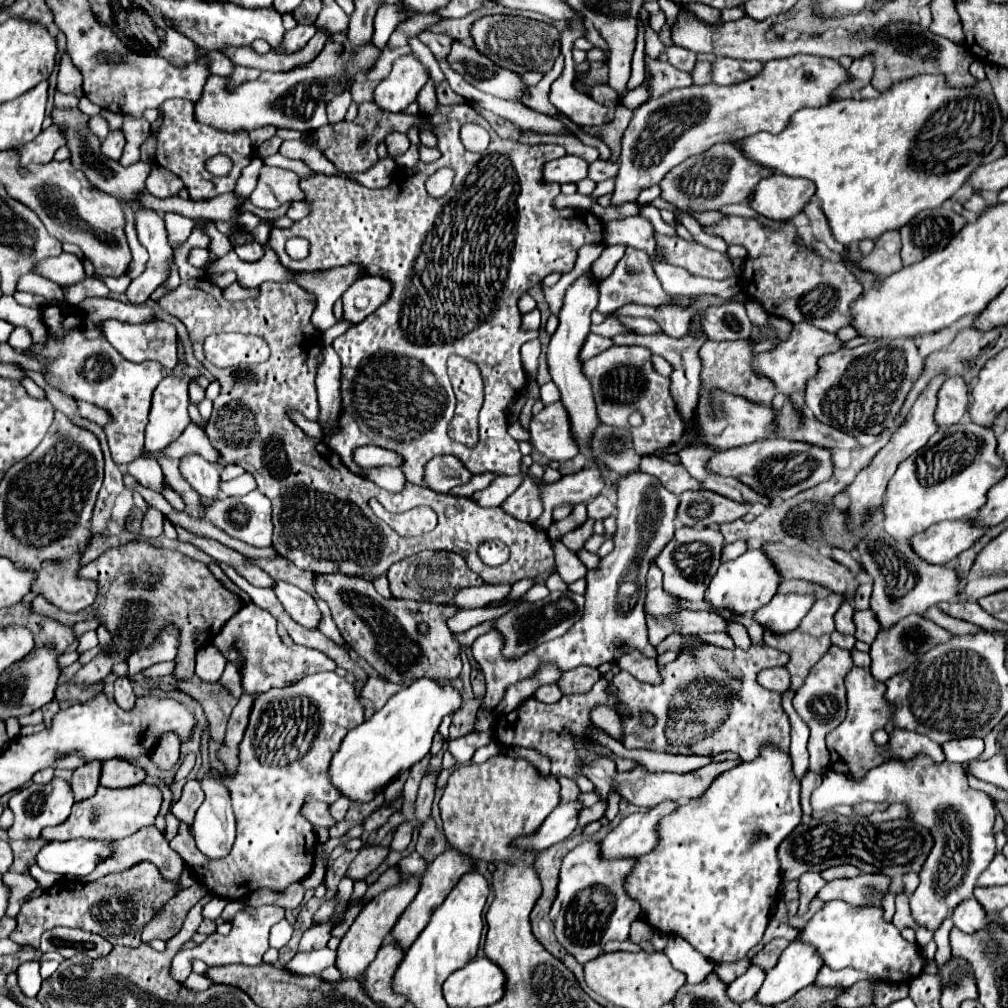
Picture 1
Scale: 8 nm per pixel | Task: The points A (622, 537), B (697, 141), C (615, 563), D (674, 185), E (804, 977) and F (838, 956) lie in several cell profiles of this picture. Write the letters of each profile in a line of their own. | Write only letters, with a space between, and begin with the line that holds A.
A C
B
D
E
F

